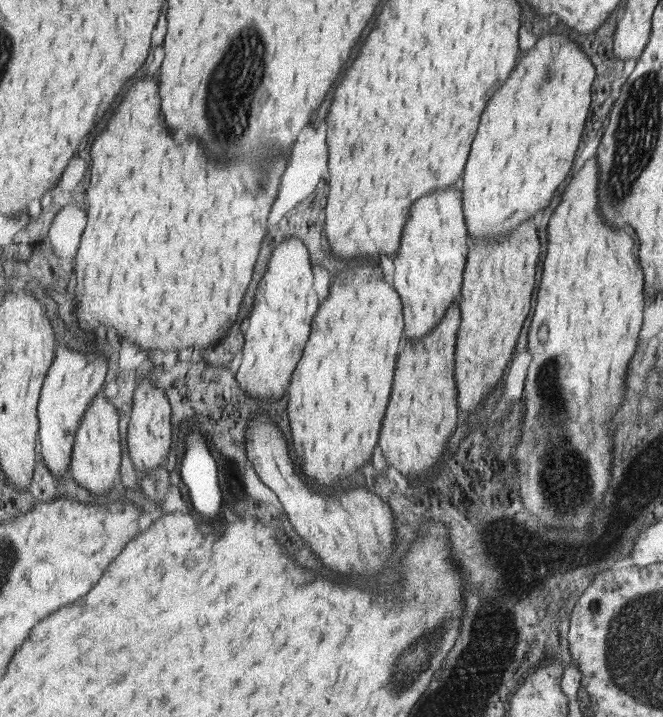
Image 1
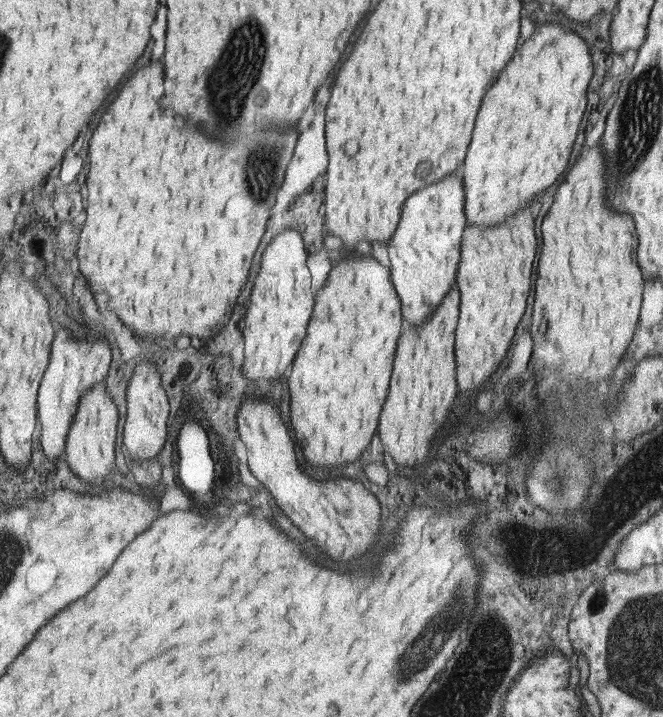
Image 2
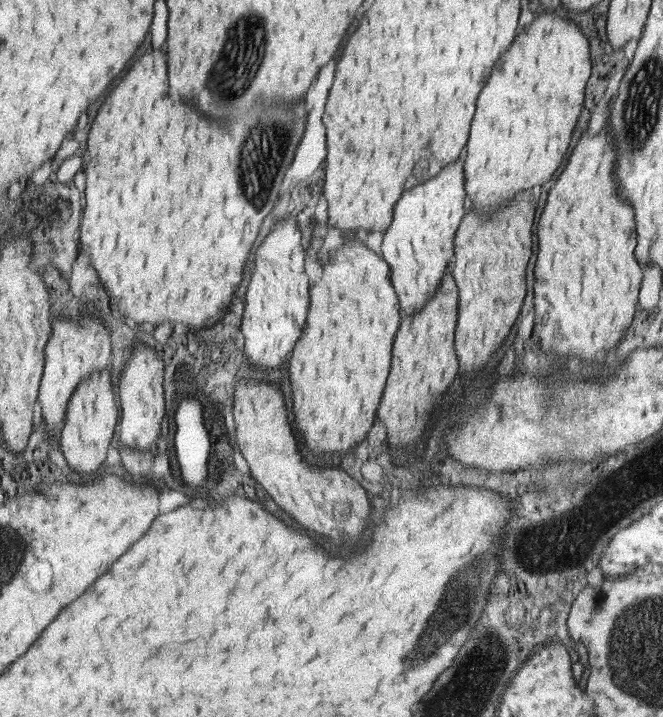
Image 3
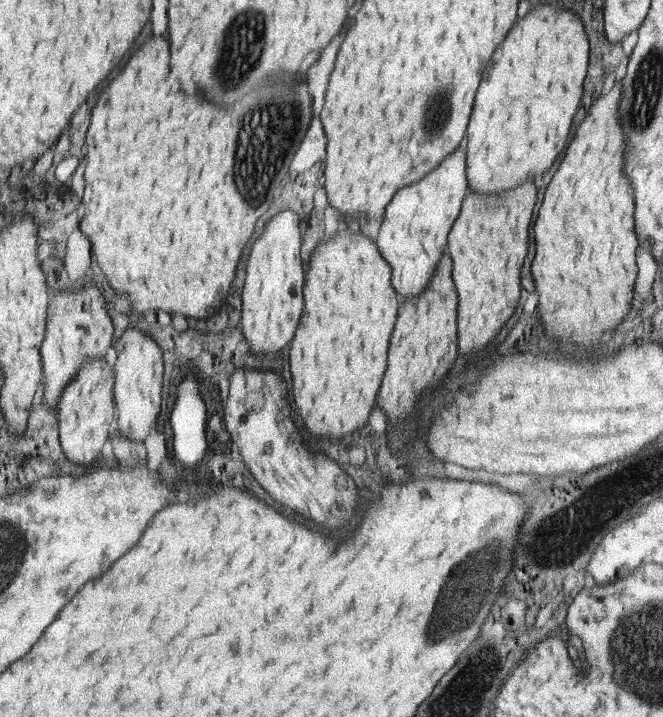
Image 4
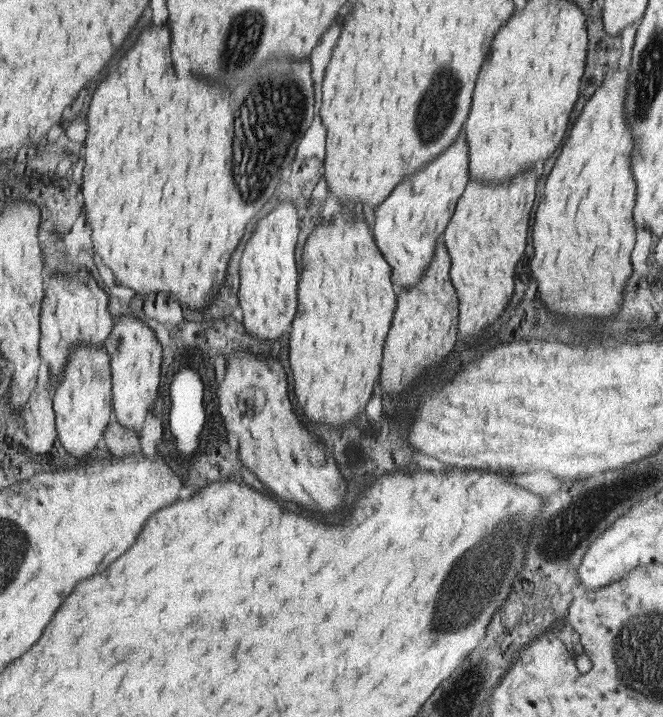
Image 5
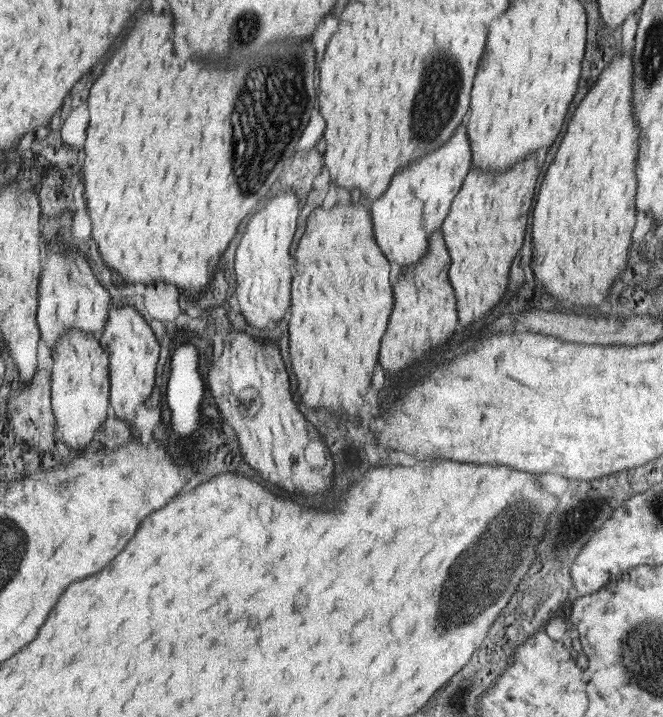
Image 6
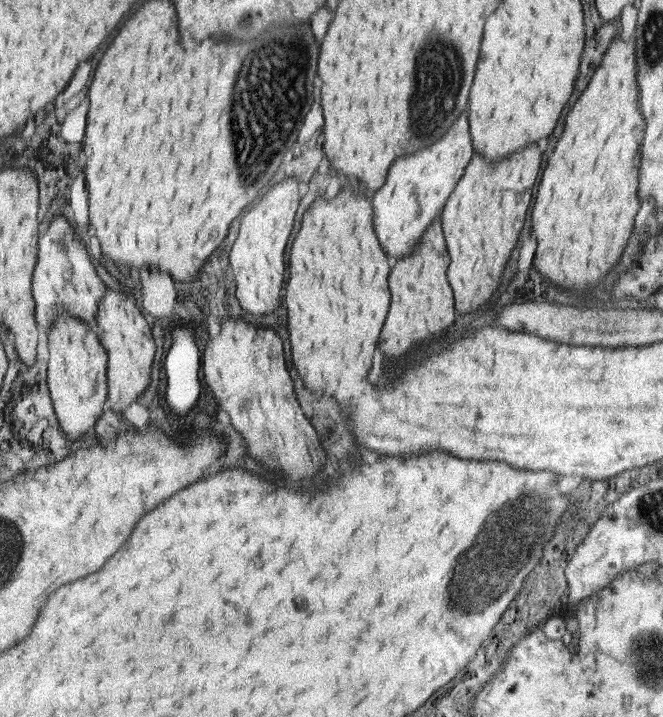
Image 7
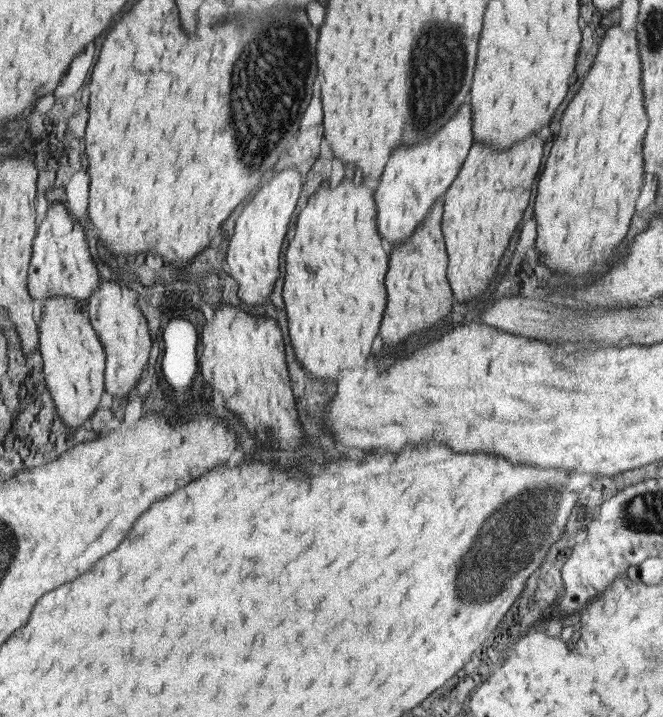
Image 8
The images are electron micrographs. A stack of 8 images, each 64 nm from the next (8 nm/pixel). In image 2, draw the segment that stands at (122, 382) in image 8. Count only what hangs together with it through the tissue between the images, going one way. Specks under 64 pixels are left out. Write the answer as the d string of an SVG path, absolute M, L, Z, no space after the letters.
M145 360L140 365L136 365L128 383L127 417L123 430L123 442L130 458L137 462L161 459L160 450L166 442L166 422L168 422L170 406L168 406L166 390L160 386L162 380L156 368L157 366L153 363L150 366L150 362Z

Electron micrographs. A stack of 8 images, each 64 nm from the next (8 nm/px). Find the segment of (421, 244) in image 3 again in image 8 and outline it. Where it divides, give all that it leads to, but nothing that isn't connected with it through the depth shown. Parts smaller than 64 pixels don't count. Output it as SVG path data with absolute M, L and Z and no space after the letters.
M467 100L461 106L460 112L434 137L430 137L428 142L393 150L379 184L374 187L379 234L383 235L390 247L403 244L406 238L413 236L417 226L421 226L429 216L435 202L440 197L444 198L455 178L459 176L474 146L473 116L471 104Z

